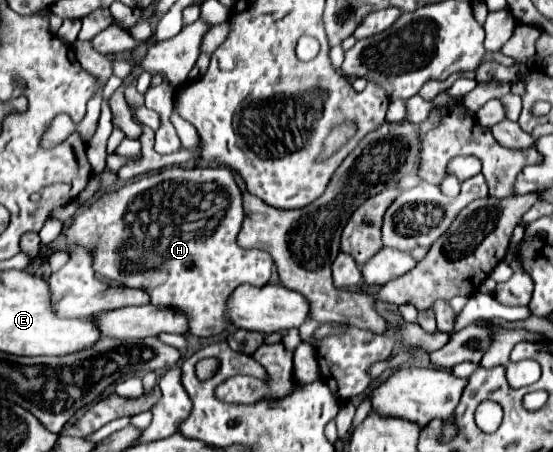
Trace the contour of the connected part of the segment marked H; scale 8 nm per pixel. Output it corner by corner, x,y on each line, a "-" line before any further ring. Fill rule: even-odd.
172,166
156,174
138,176
118,190
104,192
94,202
80,208
70,228
66,228
66,242
96,248
94,270
98,276
122,286
144,288
154,306
182,310
190,318
190,334
214,336
222,334
230,320
226,318
228,300
234,288
244,282
264,286
272,274
270,254
264,250
246,250
238,246
238,232
246,218
242,190
234,174
224,168
182,168

